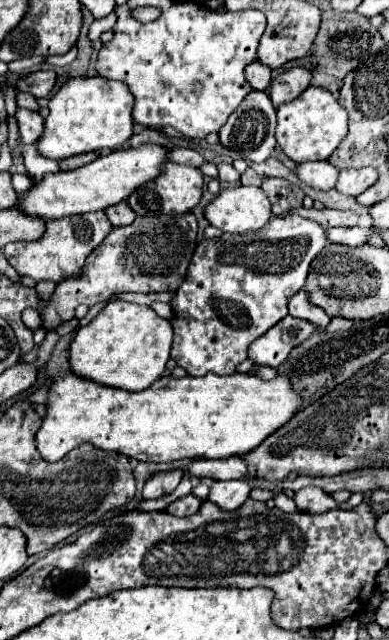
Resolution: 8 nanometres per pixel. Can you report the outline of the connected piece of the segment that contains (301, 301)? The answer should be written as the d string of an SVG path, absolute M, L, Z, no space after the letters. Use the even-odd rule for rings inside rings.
M299 289L295 295L289 297L289 315L317 323L317 327L321 327L321 329L331 321L329 315L325 315L325 311L321 311L321 307L309 303L305 289Z

